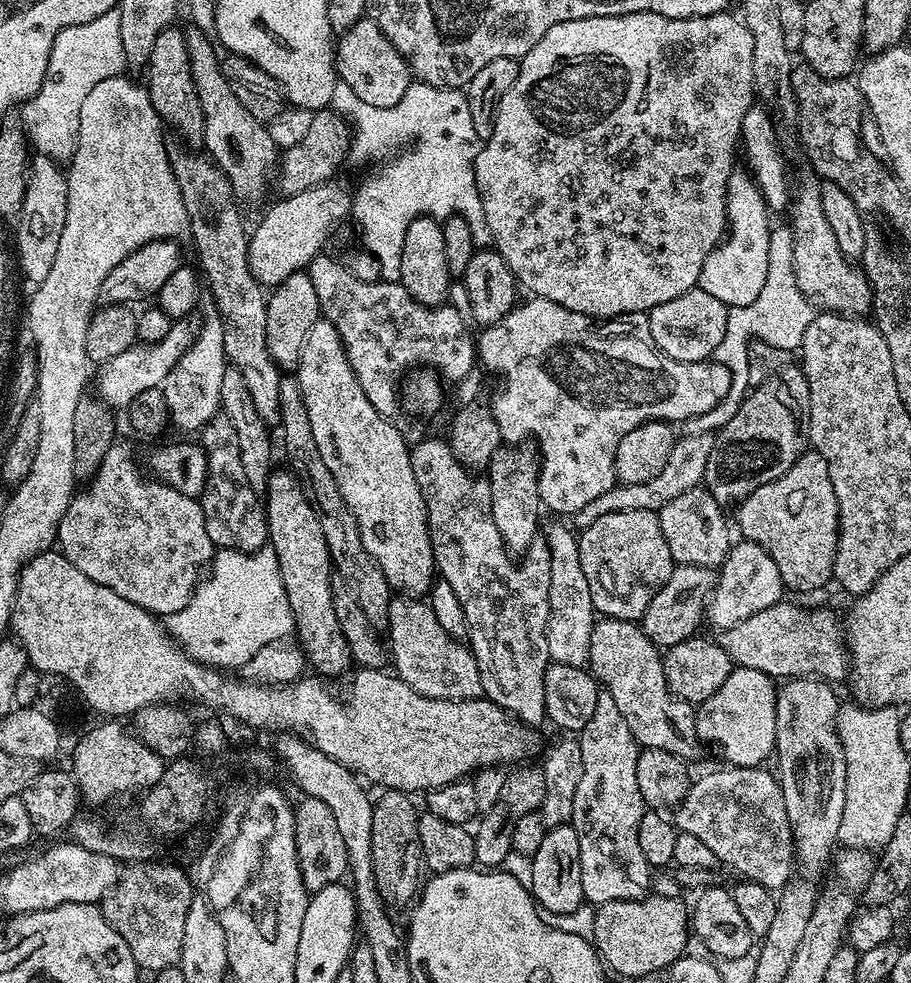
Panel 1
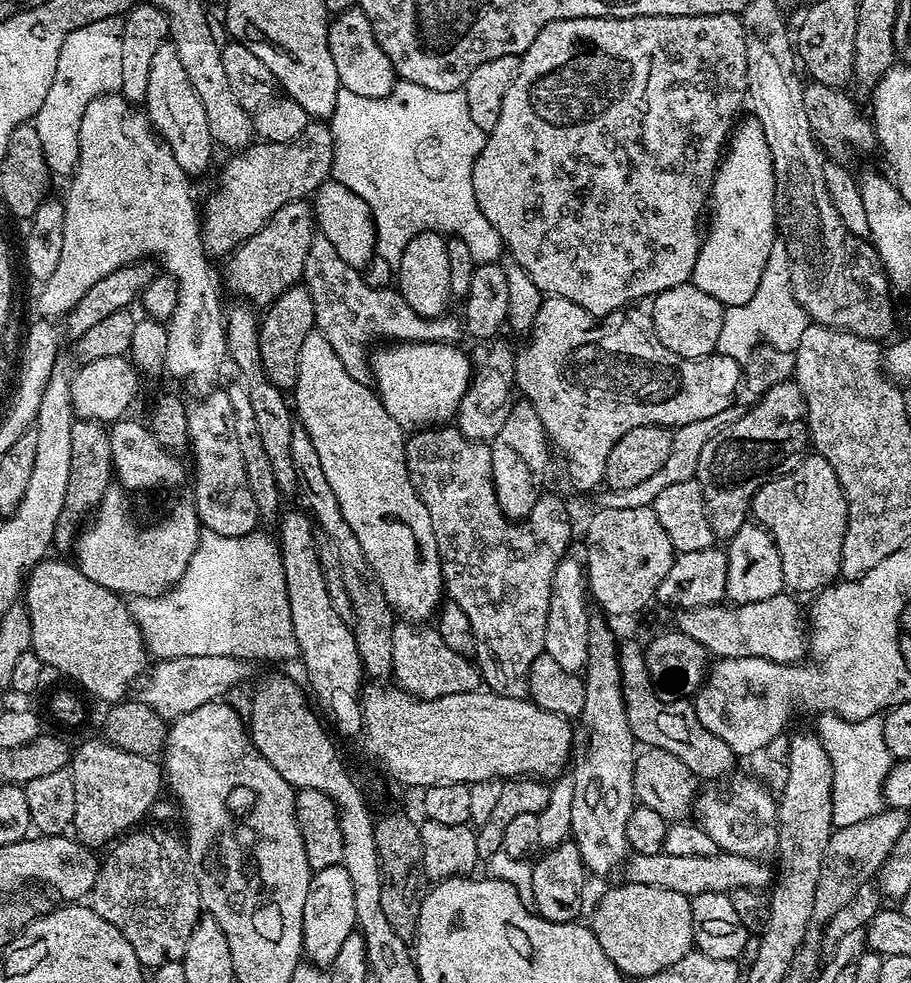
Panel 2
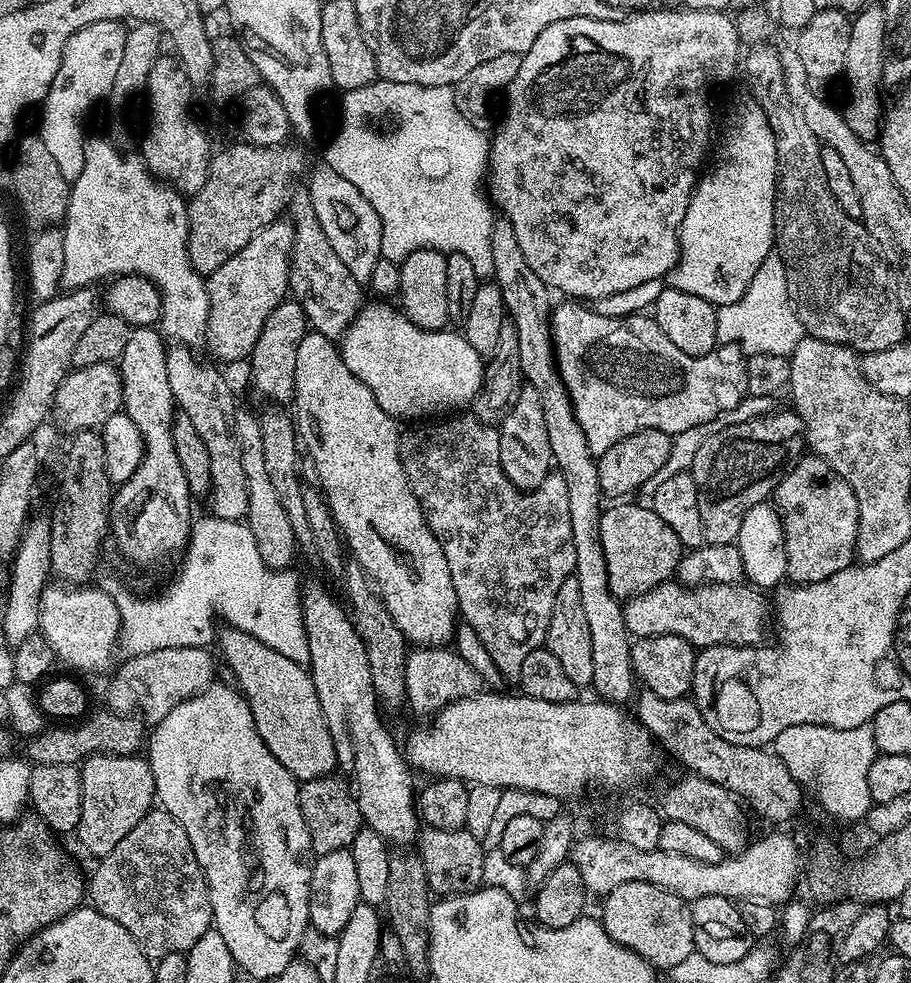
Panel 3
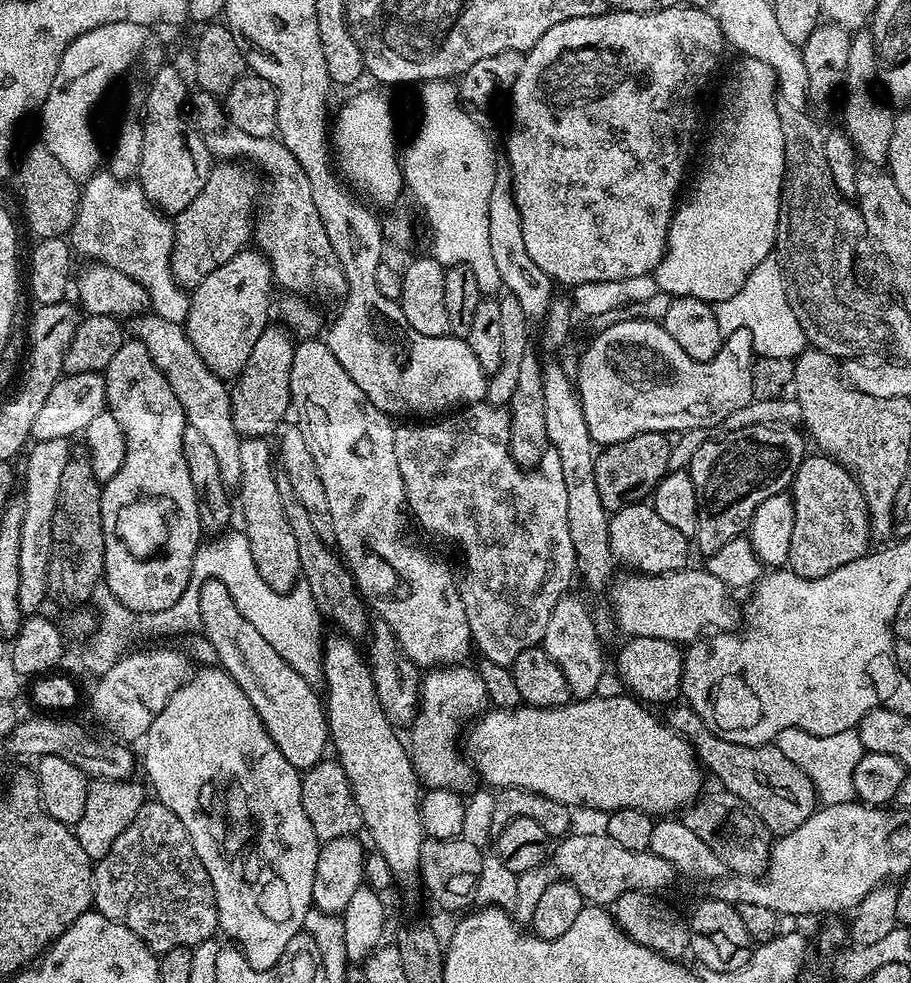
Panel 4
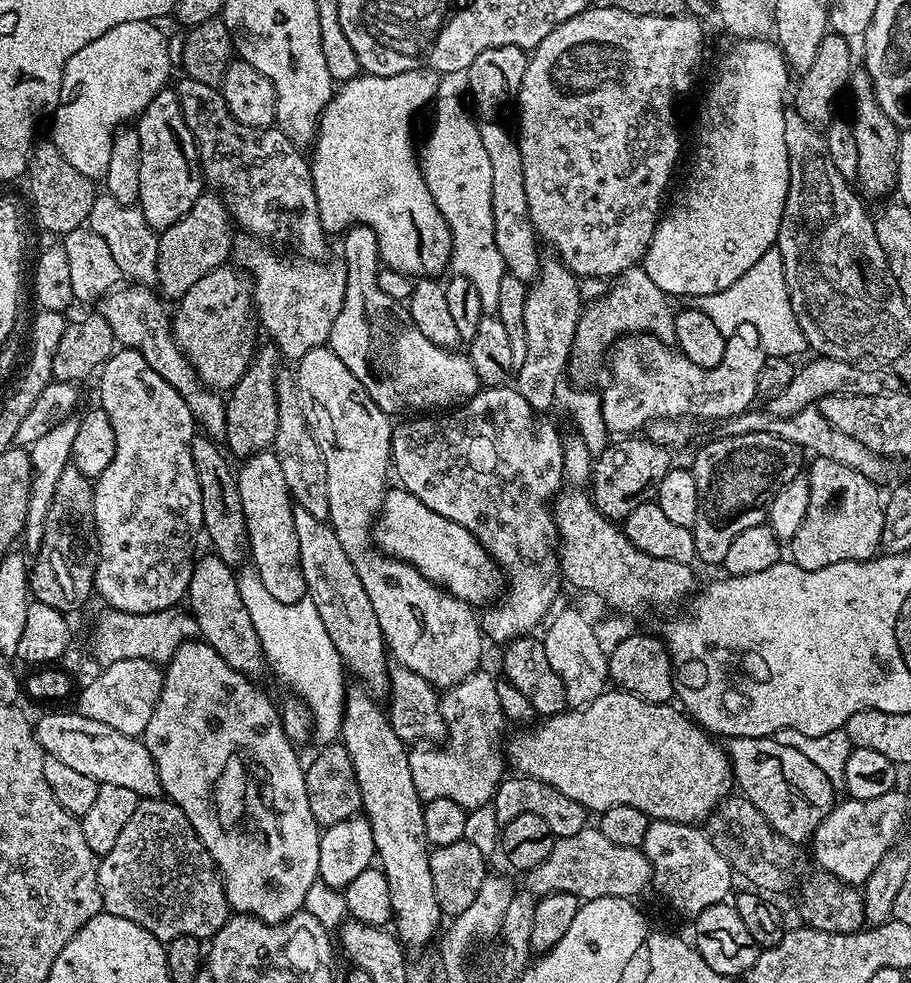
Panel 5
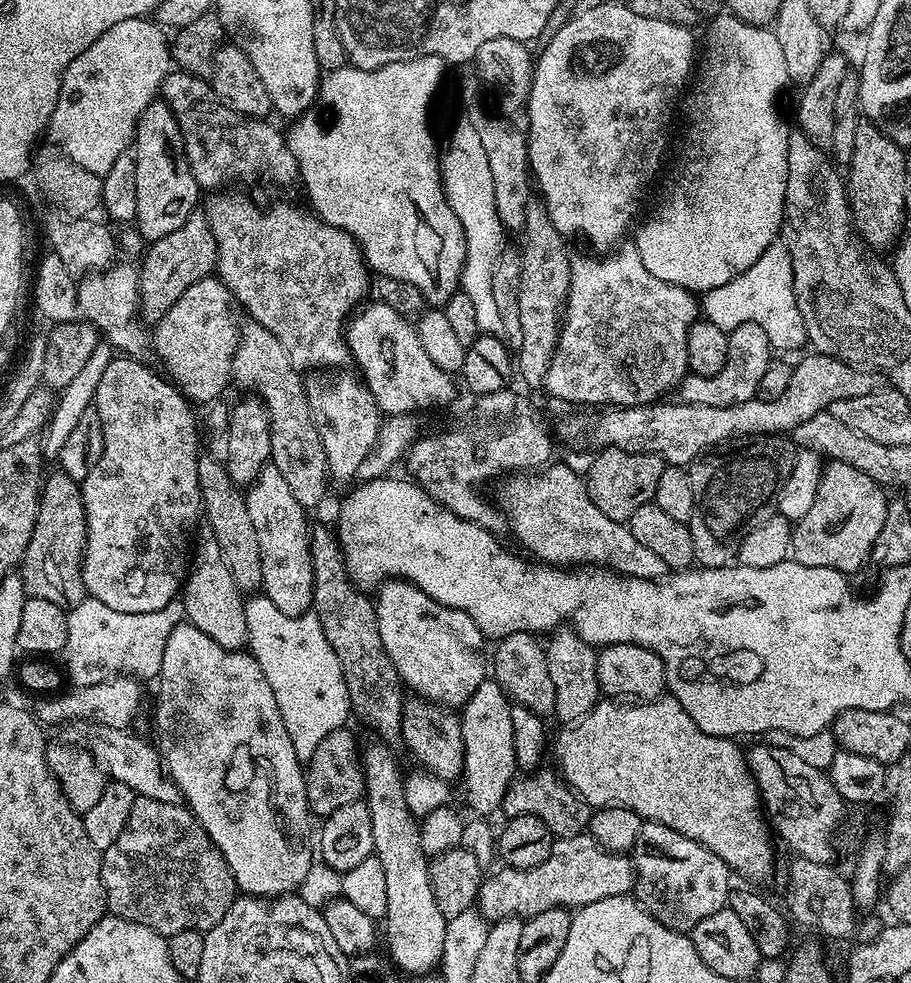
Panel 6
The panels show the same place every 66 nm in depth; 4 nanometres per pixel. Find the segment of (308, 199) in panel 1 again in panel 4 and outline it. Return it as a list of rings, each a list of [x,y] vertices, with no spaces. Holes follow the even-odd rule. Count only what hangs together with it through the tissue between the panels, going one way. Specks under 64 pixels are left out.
[[[245,250],[218,266],[214,274],[206,274],[200,285],[191,289],[188,317],[182,327],[194,350],[198,350],[198,358],[206,362],[215,376],[235,378],[242,366],[246,366],[258,334],[270,323],[268,307],[274,304],[272,288],[274,277],[267,256],[259,250]]]

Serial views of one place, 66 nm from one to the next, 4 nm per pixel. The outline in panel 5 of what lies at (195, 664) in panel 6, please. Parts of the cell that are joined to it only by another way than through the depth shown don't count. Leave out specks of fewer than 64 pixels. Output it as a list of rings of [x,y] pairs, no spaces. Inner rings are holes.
[[[203,639],[185,640],[166,664],[160,700],[153,710],[153,716],[143,732],[142,739],[156,763],[156,773],[163,795],[184,811],[202,846],[206,846],[210,858],[215,862],[220,881],[224,883],[224,897],[228,900],[229,909],[241,916],[254,916],[265,922],[283,922],[303,909],[306,892],[318,880],[318,846],[322,828],[316,823],[314,814],[310,814],[310,802],[306,798],[304,781],[305,765],[300,765],[300,760],[296,757],[283,726],[280,725],[280,716],[276,713],[275,706],[239,672],[240,670],[239,667],[225,662]]]

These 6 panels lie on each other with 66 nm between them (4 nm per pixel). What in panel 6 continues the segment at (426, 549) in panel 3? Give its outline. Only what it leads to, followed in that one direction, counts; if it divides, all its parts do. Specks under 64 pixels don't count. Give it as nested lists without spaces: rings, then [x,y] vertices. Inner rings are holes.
[[[324,370],[319,374],[307,377],[306,387],[308,389],[308,409],[312,420],[320,428],[320,441],[324,447],[324,457],[328,463],[328,475],[333,481],[344,480],[356,472],[356,456],[364,456],[368,451],[375,449],[378,444],[382,413],[377,408],[374,398],[368,389],[355,375],[347,376],[344,370]],[[395,578],[379,585],[374,603],[382,646],[401,681],[434,704],[463,706],[486,678],[486,640],[468,613],[442,606],[416,584]]]

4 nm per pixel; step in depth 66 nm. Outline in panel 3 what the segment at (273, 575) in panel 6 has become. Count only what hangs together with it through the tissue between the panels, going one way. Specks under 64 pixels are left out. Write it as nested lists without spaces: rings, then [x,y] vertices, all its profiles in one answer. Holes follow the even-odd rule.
[[[237,411],[236,441],[242,454],[242,470],[246,474],[246,494],[248,495],[248,514],[246,523],[254,534],[254,542],[258,542],[258,554],[262,554],[262,562],[277,570],[284,570],[296,556],[298,541],[291,529],[286,509],[281,505],[268,471],[265,469],[265,455],[262,454],[262,430],[259,429],[257,413]]]

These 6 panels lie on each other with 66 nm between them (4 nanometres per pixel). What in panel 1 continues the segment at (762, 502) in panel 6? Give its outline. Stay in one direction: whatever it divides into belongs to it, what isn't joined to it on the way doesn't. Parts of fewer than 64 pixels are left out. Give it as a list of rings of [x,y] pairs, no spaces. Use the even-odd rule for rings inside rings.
[[[803,367],[778,370],[774,378],[755,385],[740,401],[734,418],[715,433],[705,462],[703,487],[722,506],[736,506],[758,486],[782,478],[806,450],[809,418],[810,386]]]

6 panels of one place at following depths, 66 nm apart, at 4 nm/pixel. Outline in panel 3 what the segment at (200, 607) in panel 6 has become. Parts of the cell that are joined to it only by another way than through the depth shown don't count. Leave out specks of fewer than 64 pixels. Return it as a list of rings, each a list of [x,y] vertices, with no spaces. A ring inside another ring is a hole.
[[[231,626],[221,629],[220,652],[236,679],[235,687],[248,701],[266,750],[290,770],[297,782],[333,775],[338,768],[336,751],[330,726],[322,714],[322,702],[318,702],[318,690],[314,690],[312,673],[305,665],[282,658],[278,650],[270,650],[270,646],[242,630]]]

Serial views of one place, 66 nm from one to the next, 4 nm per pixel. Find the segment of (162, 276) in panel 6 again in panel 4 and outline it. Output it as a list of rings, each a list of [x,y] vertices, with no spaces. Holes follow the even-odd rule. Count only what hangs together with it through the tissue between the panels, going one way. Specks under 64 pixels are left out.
[[[244,162],[213,163],[198,198],[194,198],[186,210],[175,213],[172,273],[181,288],[191,290],[198,287],[206,274],[214,274],[218,266],[230,262],[234,254],[249,247],[254,236],[254,213],[262,192],[262,184],[256,181],[255,175],[257,173]]]

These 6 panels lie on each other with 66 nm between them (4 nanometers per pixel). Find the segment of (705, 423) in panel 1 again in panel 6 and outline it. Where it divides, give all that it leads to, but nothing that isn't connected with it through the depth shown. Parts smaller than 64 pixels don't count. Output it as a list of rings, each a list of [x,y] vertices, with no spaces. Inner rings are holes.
[[[778,238],[770,246],[766,246],[766,250],[762,250],[762,258],[758,258],[754,266],[742,270],[742,274],[730,278],[726,286],[718,286],[703,293],[702,316],[726,333],[746,322],[754,322],[754,326],[762,326],[769,343],[780,354],[796,352],[800,347],[805,347],[808,335],[800,322],[790,250],[786,250],[783,239]]]

